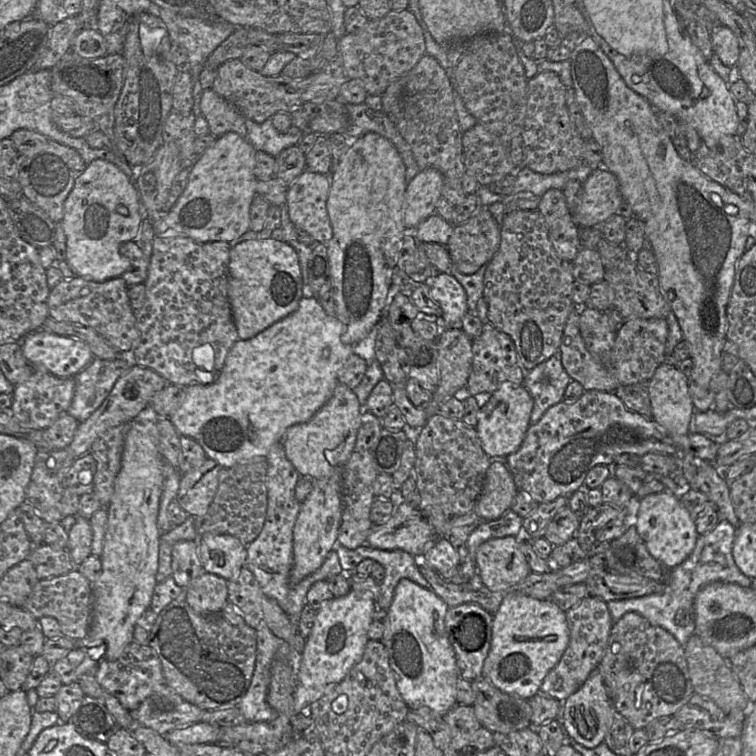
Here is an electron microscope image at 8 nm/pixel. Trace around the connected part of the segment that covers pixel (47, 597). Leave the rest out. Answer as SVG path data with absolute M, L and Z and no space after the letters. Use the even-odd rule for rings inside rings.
M77 568L61 576L41 579L34 585L23 608L28 610L37 620L43 616L55 618L64 636L73 640L83 640L89 632L92 619L92 584Z

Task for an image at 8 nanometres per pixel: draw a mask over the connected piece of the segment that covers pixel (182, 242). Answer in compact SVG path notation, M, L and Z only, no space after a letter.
M155 236L150 260L148 277L145 281L145 301L143 307L135 312L139 339L130 354L133 364L149 368L162 376L168 384L181 387L190 385L210 385L214 383L218 372L224 367L227 355L239 336L234 323L227 297L228 267L230 261L230 245L227 242L199 243L186 236Z

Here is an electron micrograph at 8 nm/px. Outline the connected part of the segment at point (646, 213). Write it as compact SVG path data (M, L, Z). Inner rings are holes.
M591 35L573 47L570 59L576 102L581 110L592 139L602 152L602 166L618 179L620 193L631 207L634 217L642 222L645 238L649 240L657 263L661 292L674 313L688 343L693 367L689 376L689 394L694 410L704 412L713 407L711 380L722 369L721 354L726 342L726 309L734 283L736 265L745 252L748 236L754 228L750 206L738 194L704 175L694 164L680 157L671 137L659 122L650 102L630 89ZM712 194L720 196L724 205L738 207L737 215L729 215L717 206Z

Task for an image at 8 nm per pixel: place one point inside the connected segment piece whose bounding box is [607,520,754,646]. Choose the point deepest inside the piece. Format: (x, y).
(711, 560)

